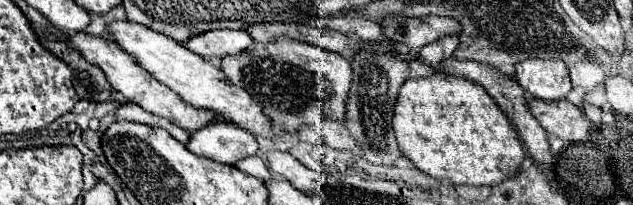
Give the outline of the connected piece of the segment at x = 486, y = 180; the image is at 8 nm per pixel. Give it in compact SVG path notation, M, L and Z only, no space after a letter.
M434 72L424 78L410 78L402 84L396 106L394 106L394 132L400 152L410 158L422 172L436 180L450 180L452 184L474 184L474 186L496 186L520 170L526 150L522 138L508 116L498 108L494 98L462 76L446 76Z

